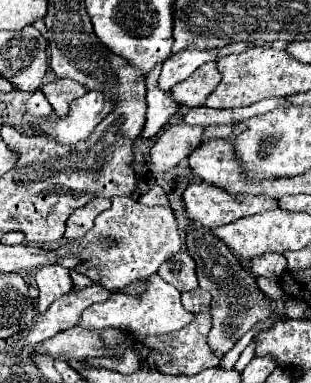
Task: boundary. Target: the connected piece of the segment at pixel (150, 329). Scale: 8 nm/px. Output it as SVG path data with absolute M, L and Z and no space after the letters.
M158 274L150 276L150 286L142 296L128 296L128 294L112 294L106 302L92 304L84 310L82 320L78 322L84 328L116 328L126 334L144 334L144 336L160 336L174 330L184 328L188 322L194 320L194 314L184 310L180 304L180 292L174 290L168 282L164 282Z

